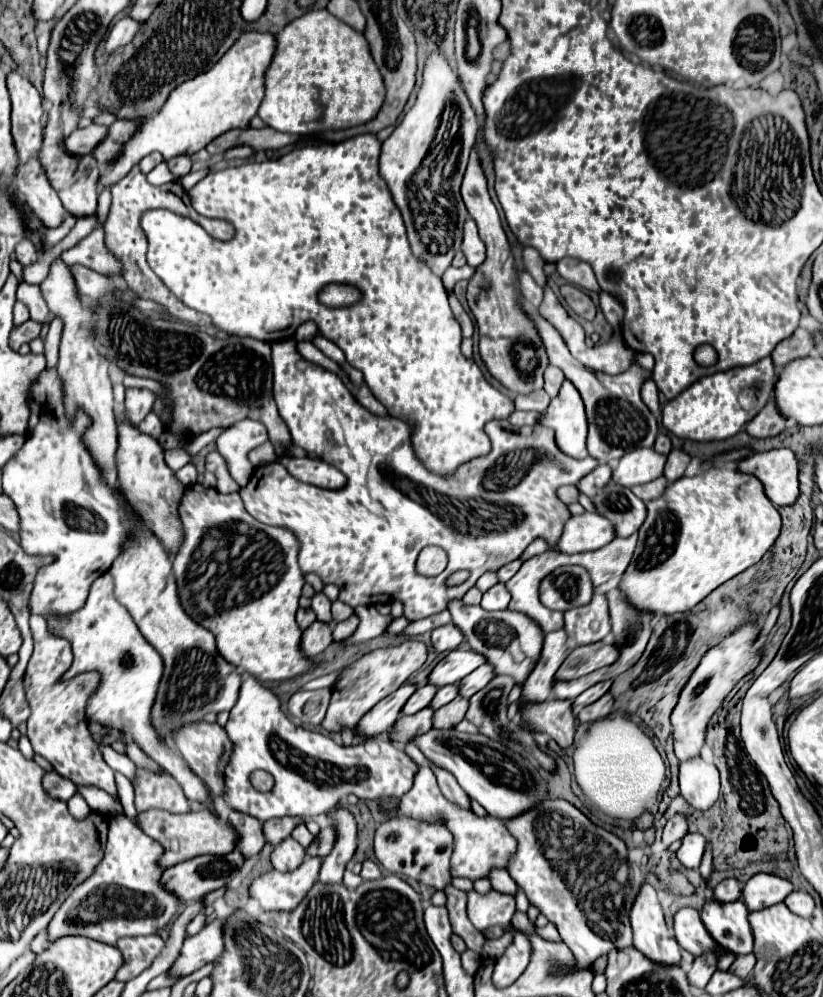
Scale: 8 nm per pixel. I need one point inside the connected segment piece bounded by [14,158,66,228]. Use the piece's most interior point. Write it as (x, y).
(31, 183)

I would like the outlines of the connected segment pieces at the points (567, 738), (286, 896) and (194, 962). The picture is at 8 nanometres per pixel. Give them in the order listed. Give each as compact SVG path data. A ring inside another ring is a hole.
M548 700L540 702L540 706L528 706L520 718L530 732L548 734L560 748L568 748L574 742L576 716L568 700Z
M306 858L292 872L270 870L258 876L250 886L250 896L258 900L264 910L294 910L318 880L320 858Z
M214 920L204 930L200 930L200 934L184 940L180 956L170 966L168 976L170 978L184 978L184 976L196 972L198 968L202 968L204 964L220 958L222 950L224 950L222 920Z

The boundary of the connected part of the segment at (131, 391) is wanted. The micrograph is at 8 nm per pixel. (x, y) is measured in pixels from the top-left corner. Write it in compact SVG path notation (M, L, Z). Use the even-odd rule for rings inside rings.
M128 388L126 390L126 402L124 402L124 420L138 426L146 414L152 410L152 404L156 400L156 394L146 388Z

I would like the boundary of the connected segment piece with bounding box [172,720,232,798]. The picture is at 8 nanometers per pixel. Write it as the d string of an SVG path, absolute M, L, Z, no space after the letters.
M200 720L200 722L192 722L192 726L182 726L180 730L176 730L176 736L172 734L172 738L176 742L178 752L190 764L190 768L196 770L196 774L200 774L200 778L206 782L210 794L214 798L222 796L222 792L224 792L224 766L226 766L230 752L232 752L232 742L228 740L222 726L208 724L208 722Z

